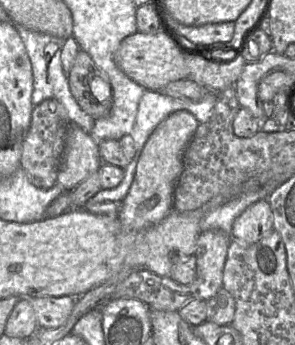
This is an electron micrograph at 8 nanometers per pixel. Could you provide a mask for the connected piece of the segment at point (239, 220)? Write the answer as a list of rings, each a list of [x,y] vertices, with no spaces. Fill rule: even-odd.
[[[261,199],[249,207],[247,207],[234,221],[232,227],[232,240],[237,240],[241,245],[251,245],[258,242],[266,234],[268,234],[273,229],[273,213],[270,204],[267,199]]]

